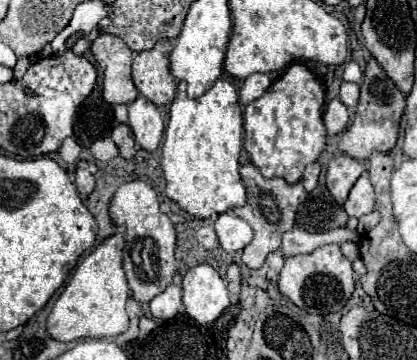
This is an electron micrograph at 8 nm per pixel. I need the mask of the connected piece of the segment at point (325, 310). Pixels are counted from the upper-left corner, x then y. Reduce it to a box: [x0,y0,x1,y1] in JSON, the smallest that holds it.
[278,244,354,314]

